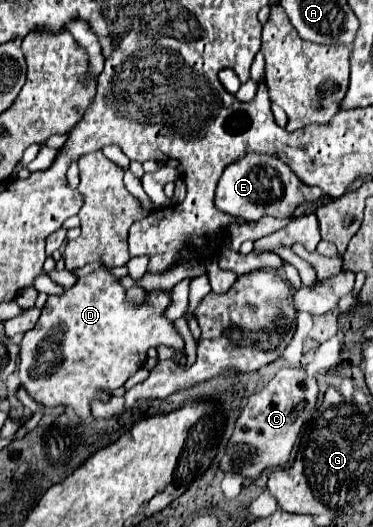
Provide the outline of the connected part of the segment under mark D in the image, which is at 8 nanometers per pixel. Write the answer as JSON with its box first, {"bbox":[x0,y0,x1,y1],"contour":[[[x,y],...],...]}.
{"bbox":[19,271,185,419],"contour":[[[97,271],[87,277],[79,277],[75,287],[67,289],[61,297],[49,297],[37,325],[23,335],[21,341],[21,363],[19,377],[25,391],[43,407],[65,407],[73,411],[79,419],[91,415],[93,401],[109,401],[111,391],[123,387],[125,381],[143,367],[147,359],[147,349],[157,345],[167,345],[177,353],[185,355],[185,343],[181,335],[173,329],[173,321],[163,317],[163,309],[169,303],[169,293],[151,291],[147,305],[135,307],[125,299],[125,289],[117,283],[109,271]]]}

